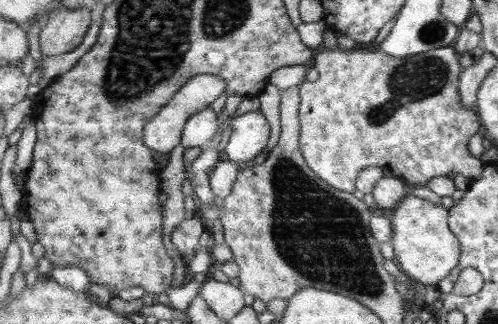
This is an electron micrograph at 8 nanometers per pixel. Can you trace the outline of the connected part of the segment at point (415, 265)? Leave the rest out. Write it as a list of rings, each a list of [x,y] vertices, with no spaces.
[[[408,193],[394,208],[391,218],[391,242],[394,259],[400,269],[415,282],[426,286],[437,284],[457,265],[461,254],[460,242],[448,226],[448,210],[443,206]]]

